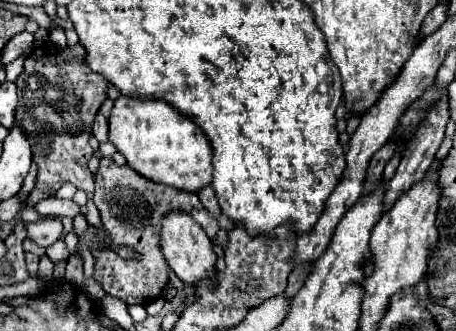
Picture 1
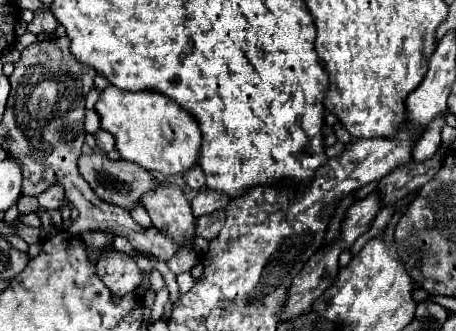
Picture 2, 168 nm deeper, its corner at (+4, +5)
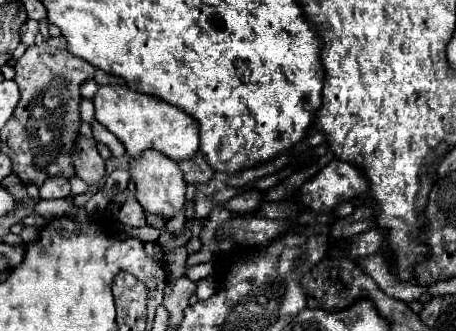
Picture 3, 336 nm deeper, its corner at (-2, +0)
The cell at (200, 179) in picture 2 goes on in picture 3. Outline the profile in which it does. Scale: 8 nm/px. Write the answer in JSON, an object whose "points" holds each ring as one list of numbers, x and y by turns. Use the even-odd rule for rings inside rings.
{"points":[[195,153,191,159,181,161,179,165,185,165,183,175,185,175,187,183,207,183,213,179,213,173,215,173,207,165,207,159,201,157,201,153]]}

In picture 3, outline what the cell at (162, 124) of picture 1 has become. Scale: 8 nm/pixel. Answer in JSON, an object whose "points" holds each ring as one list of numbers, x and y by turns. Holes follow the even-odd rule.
{"points":[[101,85,93,97,93,105,95,119,125,145,129,157,139,157,145,149,155,149,173,161,181,161,191,159,199,149,199,123,163,99,147,97,127,85]]}

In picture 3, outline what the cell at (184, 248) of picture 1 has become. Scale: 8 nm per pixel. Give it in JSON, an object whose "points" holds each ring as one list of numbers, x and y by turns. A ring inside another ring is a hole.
{"points":[[147,149,147,153,143,153,143,157,129,159,129,165,131,165,129,175,137,189,137,201,143,205,145,211,173,217,177,211,183,209,187,183,185,183,183,173,175,161,171,161,169,157,163,157,161,153,155,153,153,149,151,151]]}

